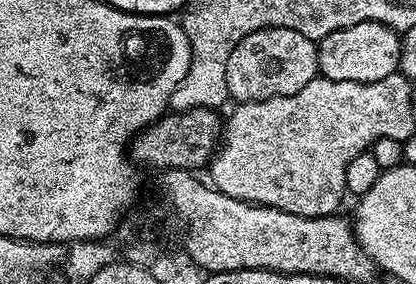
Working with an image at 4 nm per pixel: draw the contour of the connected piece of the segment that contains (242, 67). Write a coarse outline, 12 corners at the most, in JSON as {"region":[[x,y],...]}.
{"region":[[263,26],[228,56],[235,103],[319,77],[315,39]]}

